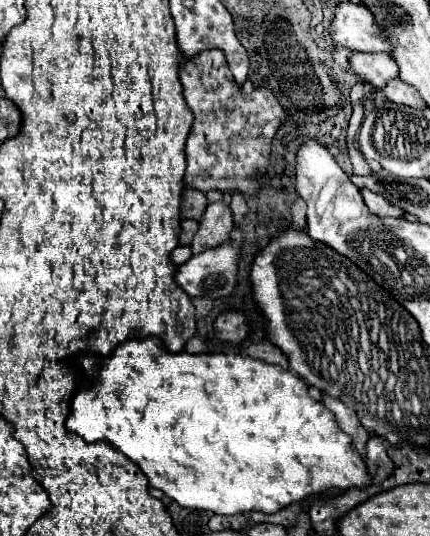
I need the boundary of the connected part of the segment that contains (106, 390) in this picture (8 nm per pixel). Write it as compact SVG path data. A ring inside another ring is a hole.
M145 338L145 340L127 340L123 346L117 346L115 354L103 362L103 358L97 356L81 356L77 360L79 368L83 368L85 376L93 384L91 388L79 388L73 396L71 402L71 414L67 418L67 430L83 436L87 442L107 442L119 452L123 452L131 462L135 462L143 474L147 476L149 484L161 492L165 492L169 498L173 498L179 506L183 508L193 508L193 510L205 510L221 516L233 516L233 514L243 514L243 512L263 512L263 514L275 514L283 508L287 508L293 502L307 500L315 494L327 492L329 488L359 488L365 490L371 484L367 466L359 452L355 450L349 434L345 434L335 420L335 414L319 402L316 402L307 392L305 380L301 380L295 372L283 370L281 366L267 364L263 360L237 354L237 352L227 352L227 354L171 354L163 350L163 344L159 344L157 338Z

